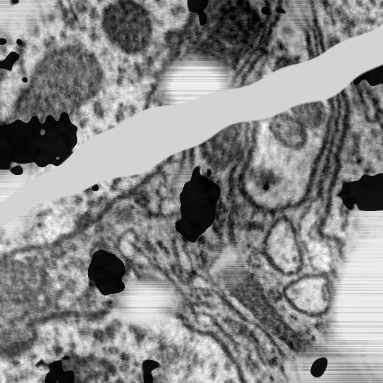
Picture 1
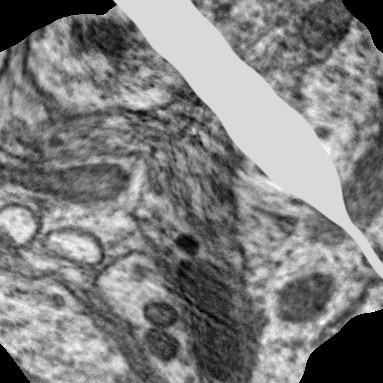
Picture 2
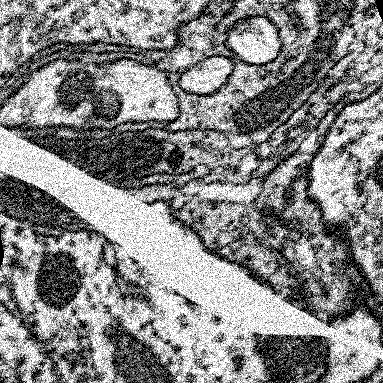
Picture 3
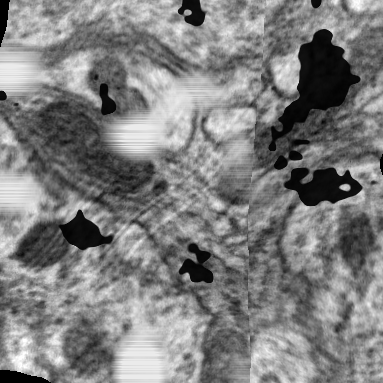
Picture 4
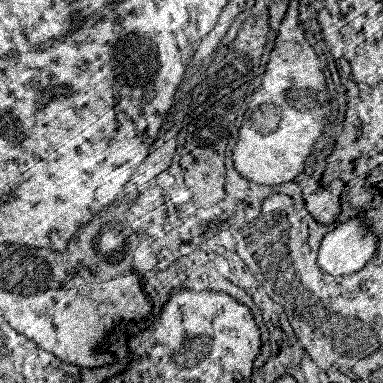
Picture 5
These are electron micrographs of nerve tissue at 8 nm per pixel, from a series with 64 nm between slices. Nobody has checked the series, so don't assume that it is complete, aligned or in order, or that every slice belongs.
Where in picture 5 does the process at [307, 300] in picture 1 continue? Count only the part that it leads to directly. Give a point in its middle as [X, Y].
[348, 246]

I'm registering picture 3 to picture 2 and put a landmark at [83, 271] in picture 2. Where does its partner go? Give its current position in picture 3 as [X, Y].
[178, 72]

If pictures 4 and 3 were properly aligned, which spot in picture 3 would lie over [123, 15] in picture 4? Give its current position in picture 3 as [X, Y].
[77, 21]

